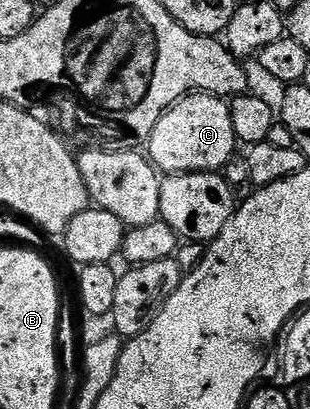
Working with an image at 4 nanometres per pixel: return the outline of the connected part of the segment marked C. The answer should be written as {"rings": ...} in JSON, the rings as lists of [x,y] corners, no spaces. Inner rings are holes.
{"rings":[[[201,92],[183,97],[177,104],[171,106],[165,115],[161,115],[157,127],[153,127],[151,140],[145,145],[151,164],[155,166],[156,170],[167,175],[173,173],[209,173],[222,170],[227,162],[236,156],[237,149],[235,148],[237,148],[237,142],[233,131],[230,104],[224,98]]]}

